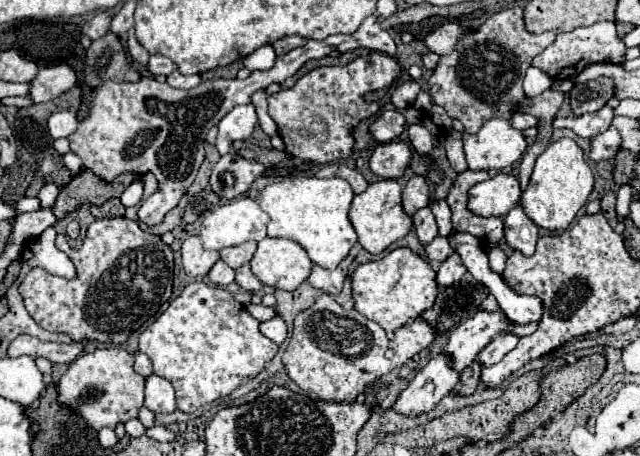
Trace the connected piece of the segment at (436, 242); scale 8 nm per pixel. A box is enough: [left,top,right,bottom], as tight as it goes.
[426,236,454,262]

